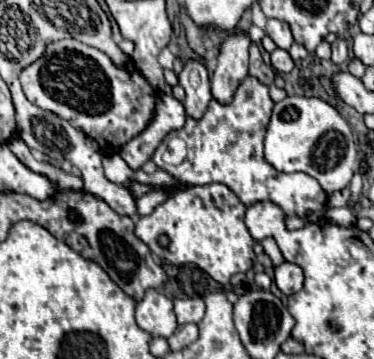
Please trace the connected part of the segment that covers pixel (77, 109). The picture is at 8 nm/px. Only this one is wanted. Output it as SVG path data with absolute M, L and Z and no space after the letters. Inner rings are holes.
M74 38L48 44L46 52L36 62L32 62L30 66L22 70L20 82L22 82L26 98L32 100L32 104L44 110L50 110L58 114L60 118L68 120L72 126L80 128L86 136L98 142L104 154L118 152L120 146L124 146L130 138L134 138L146 128L148 120L152 118L152 108L156 100L154 88L136 68L118 68L102 50Z

